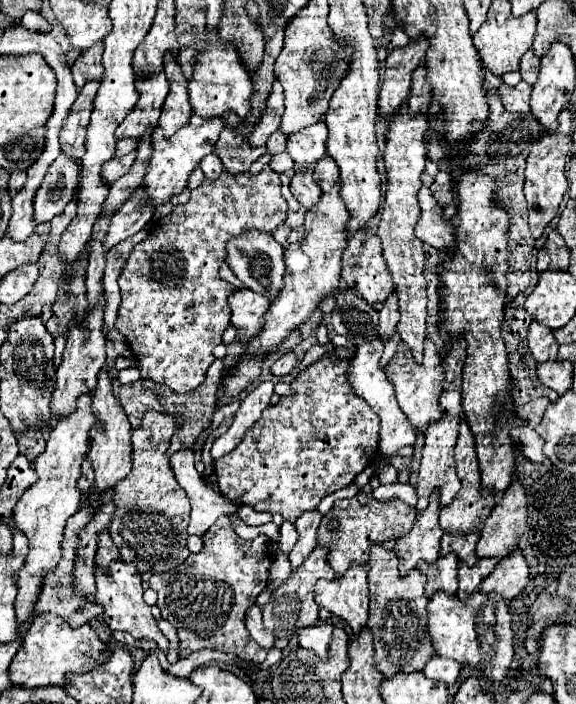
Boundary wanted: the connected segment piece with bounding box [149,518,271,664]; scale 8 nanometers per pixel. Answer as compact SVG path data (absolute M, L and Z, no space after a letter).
M219 518L207 534L203 534L205 548L169 572L153 574L151 588L157 590L157 606L161 616L171 622L179 636L179 658L187 658L191 652L213 648L231 652L243 660L261 664L267 650L261 648L249 636L245 628L245 612L255 604L257 596L267 586L271 552L265 538L241 540L231 528L229 518Z

